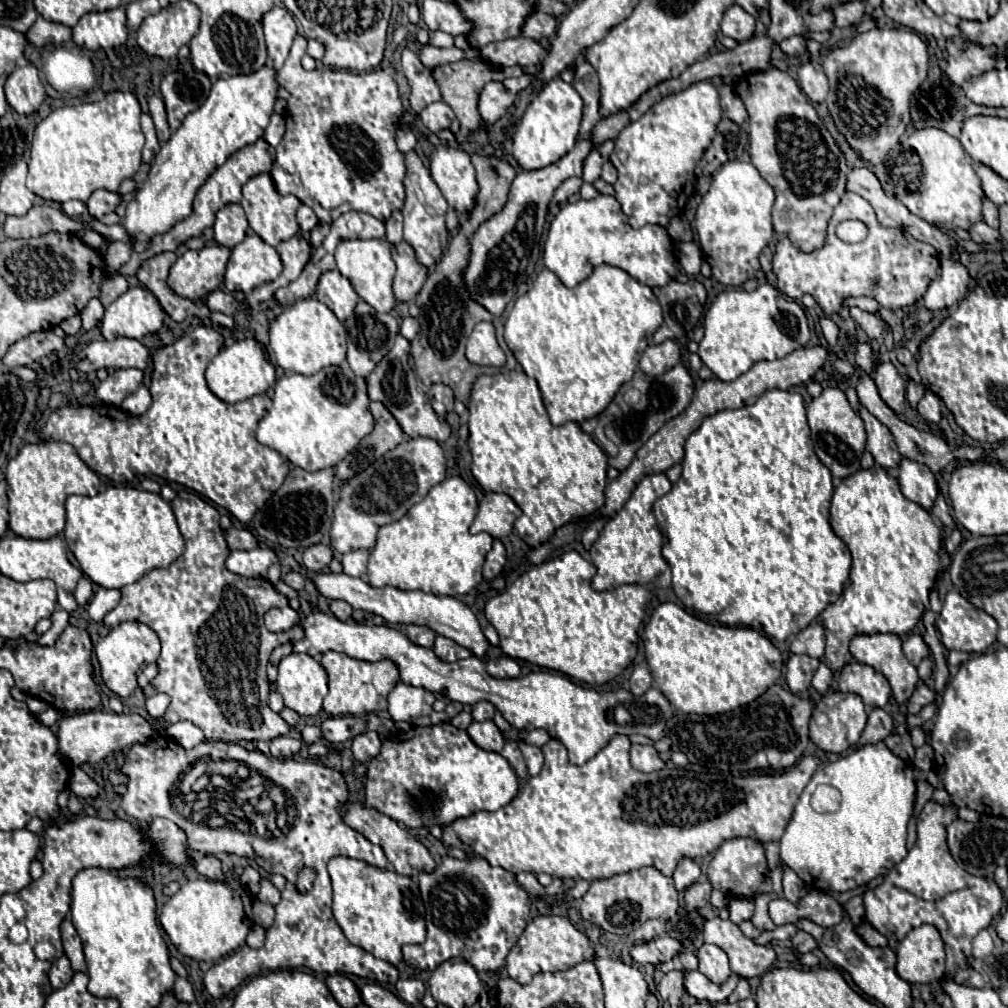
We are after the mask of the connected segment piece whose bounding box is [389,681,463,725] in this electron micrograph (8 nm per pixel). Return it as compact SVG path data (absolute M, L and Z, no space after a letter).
M399 681L395 689L389 693L389 715L393 717L393 721L421 723L423 719L425 721L429 719L429 723L435 725L441 721L449 721L463 709L461 703L449 703L445 711L437 713L433 709L433 703L435 695L431 691L421 687L411 687Z

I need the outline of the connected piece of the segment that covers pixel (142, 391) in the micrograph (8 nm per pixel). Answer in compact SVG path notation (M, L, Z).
M139 385L139 389L121 403L121 407L131 415L143 415L149 409L149 405L151 405L151 393L145 385Z

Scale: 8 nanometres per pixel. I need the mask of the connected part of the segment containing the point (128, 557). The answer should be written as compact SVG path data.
M110 485L101 490L95 497L71 495L65 503L67 507L67 529L65 541L79 561L81 571L101 587L121 589L125 585L135 583L145 573L157 567L169 567L183 553L183 535L179 533L175 513L171 505L157 493L139 491L131 485Z

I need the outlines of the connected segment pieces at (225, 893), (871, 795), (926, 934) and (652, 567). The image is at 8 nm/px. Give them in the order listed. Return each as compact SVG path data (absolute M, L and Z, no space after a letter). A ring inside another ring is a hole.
M195 879L187 881L173 897L169 897L163 905L159 923L181 955L195 961L217 961L245 945L251 903L253 899L243 887L235 889L223 881Z
M885 743L865 745L851 755L827 763L815 771L809 785L803 789L795 805L791 823L781 837L781 861L789 865L811 889L821 891L851 891L867 885L879 875L887 875L891 867L907 857L907 823L913 815L915 803L915 779L913 769L901 757L893 755ZM817 785L831 785L841 791L841 807L835 813L817 813L811 807L811 795Z
M933 925L911 929L897 947L897 975L907 983L933 983L945 973L945 949Z
M663 473L643 477L643 481L635 487L629 501L623 505L623 509L617 511L607 521L599 539L589 549L591 561L597 567L597 575L591 581L595 591L613 591L627 583L647 585L669 567L661 553L661 549L667 543L667 537L653 515L653 503L661 495L665 495L669 489L671 489L671 483Z

